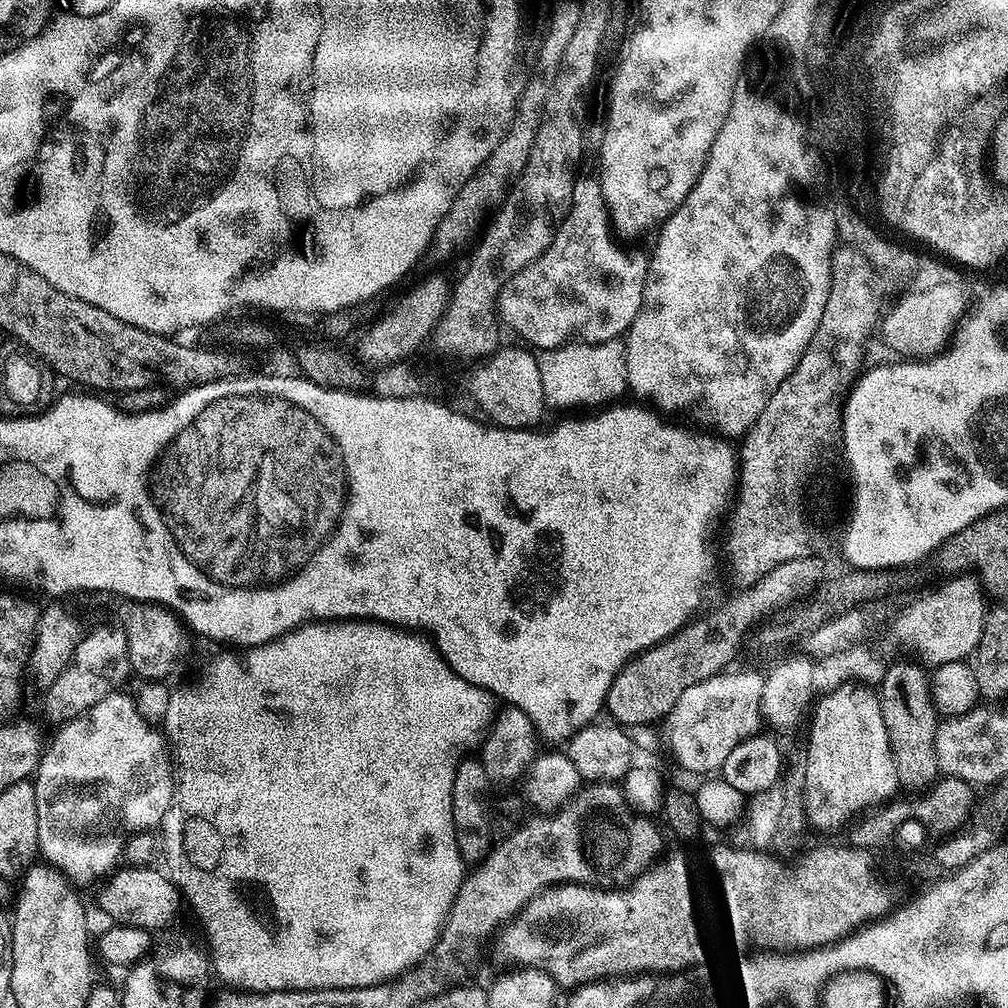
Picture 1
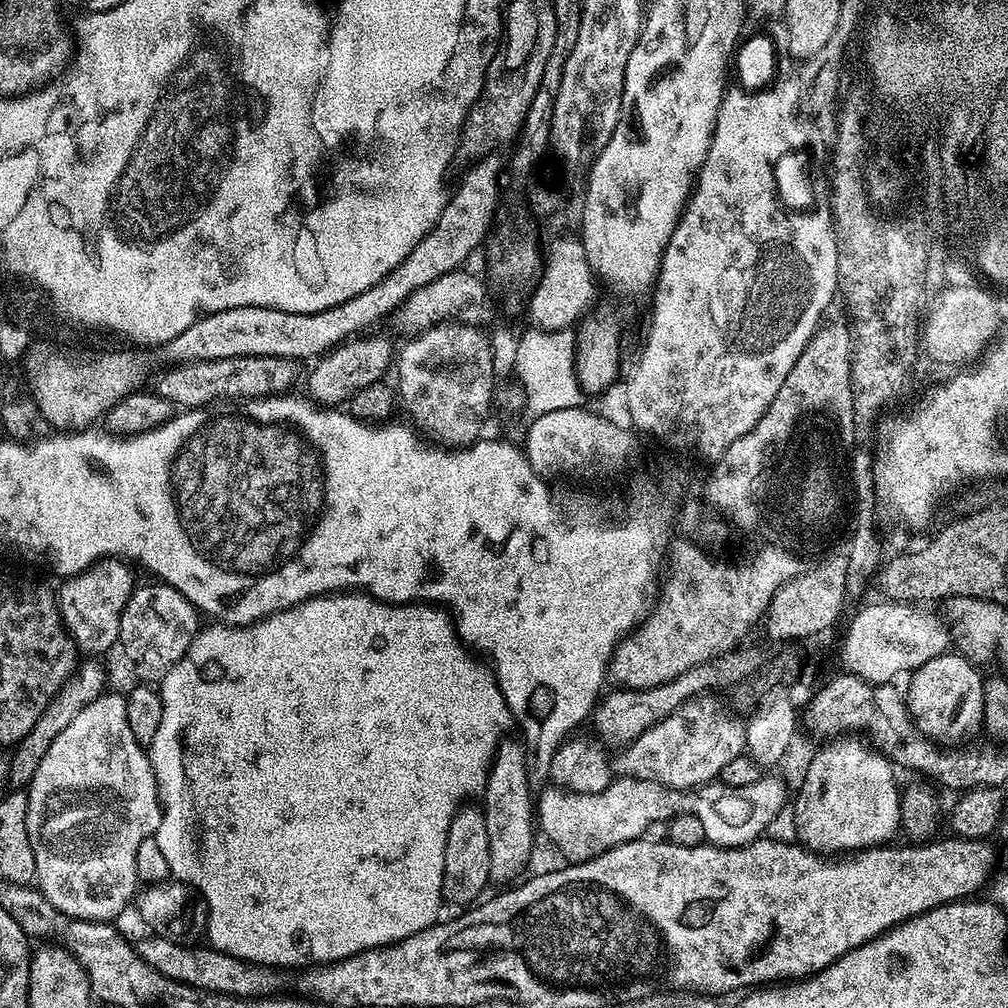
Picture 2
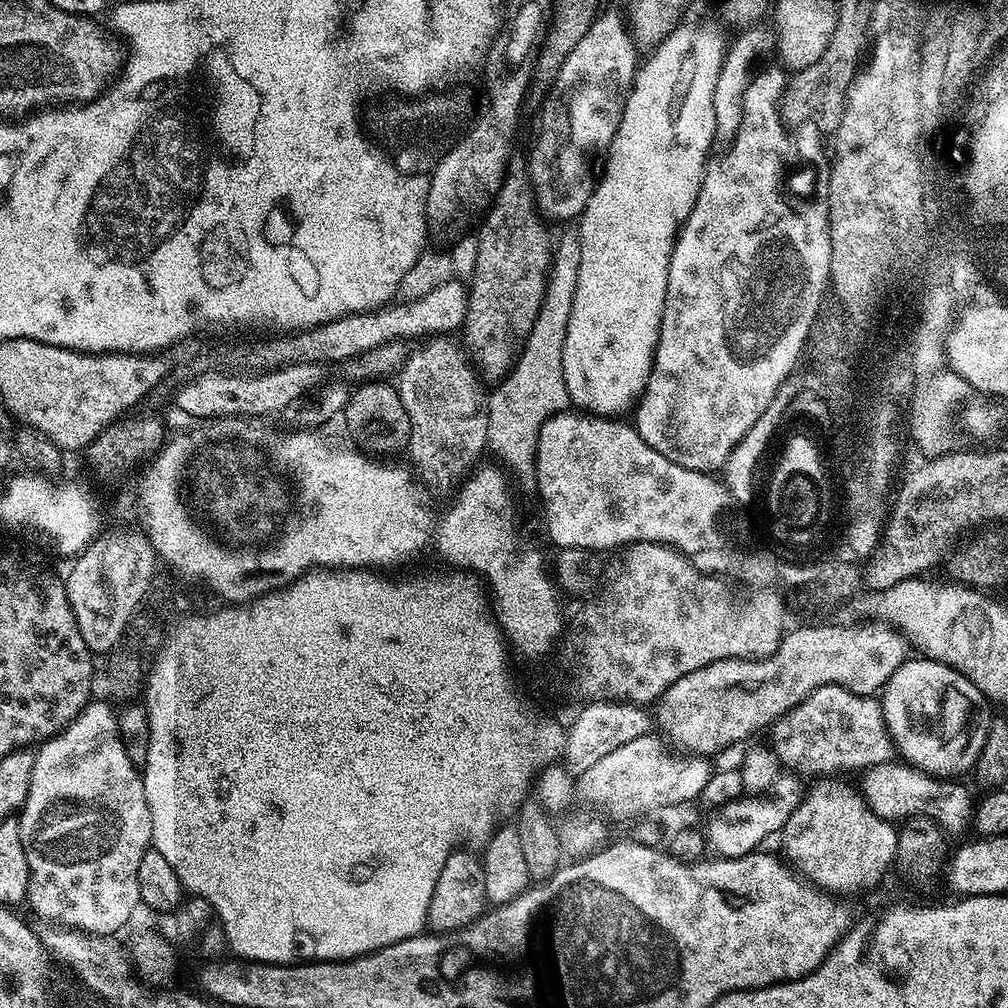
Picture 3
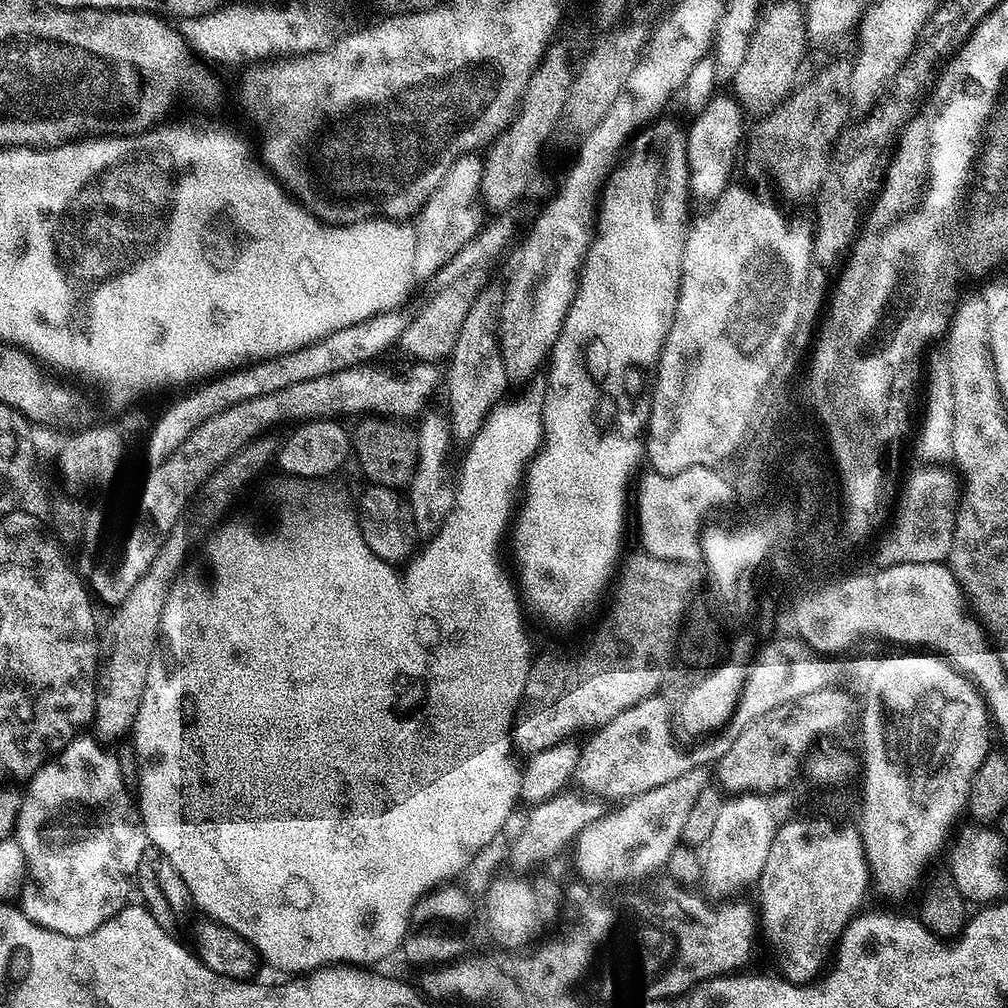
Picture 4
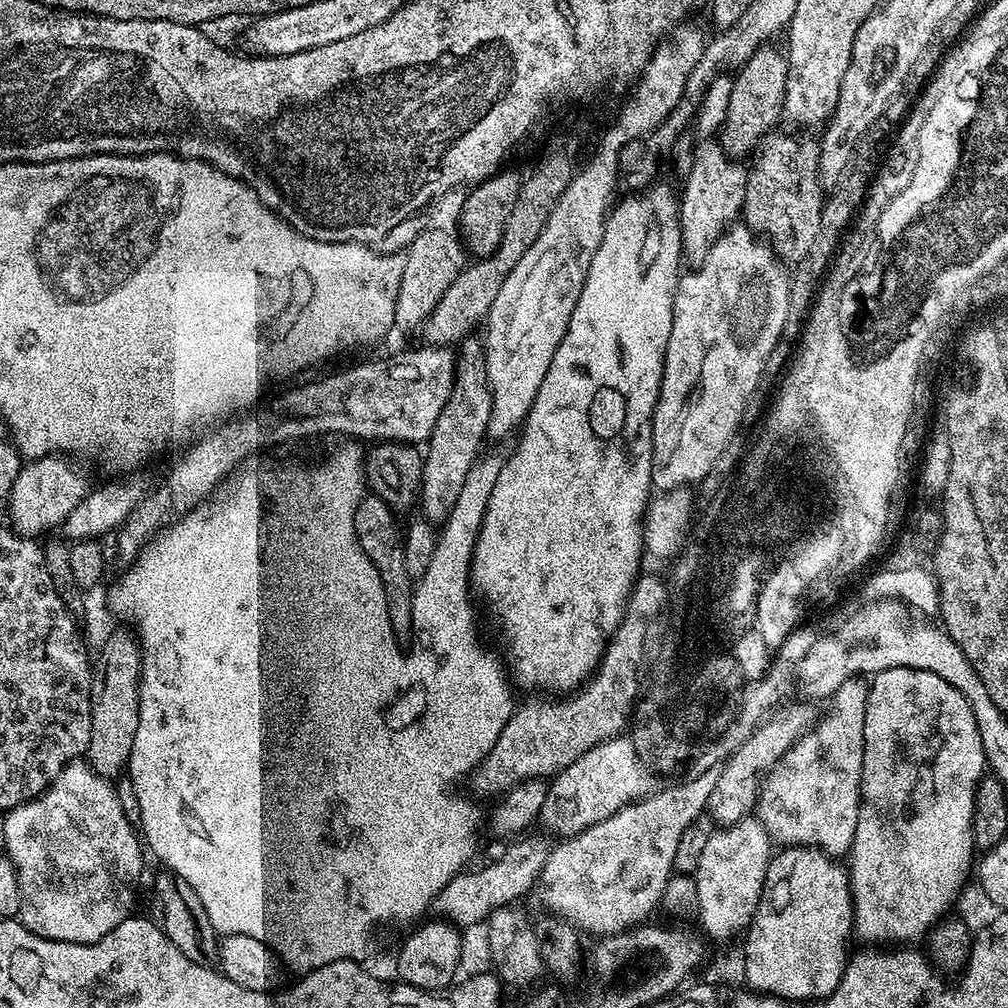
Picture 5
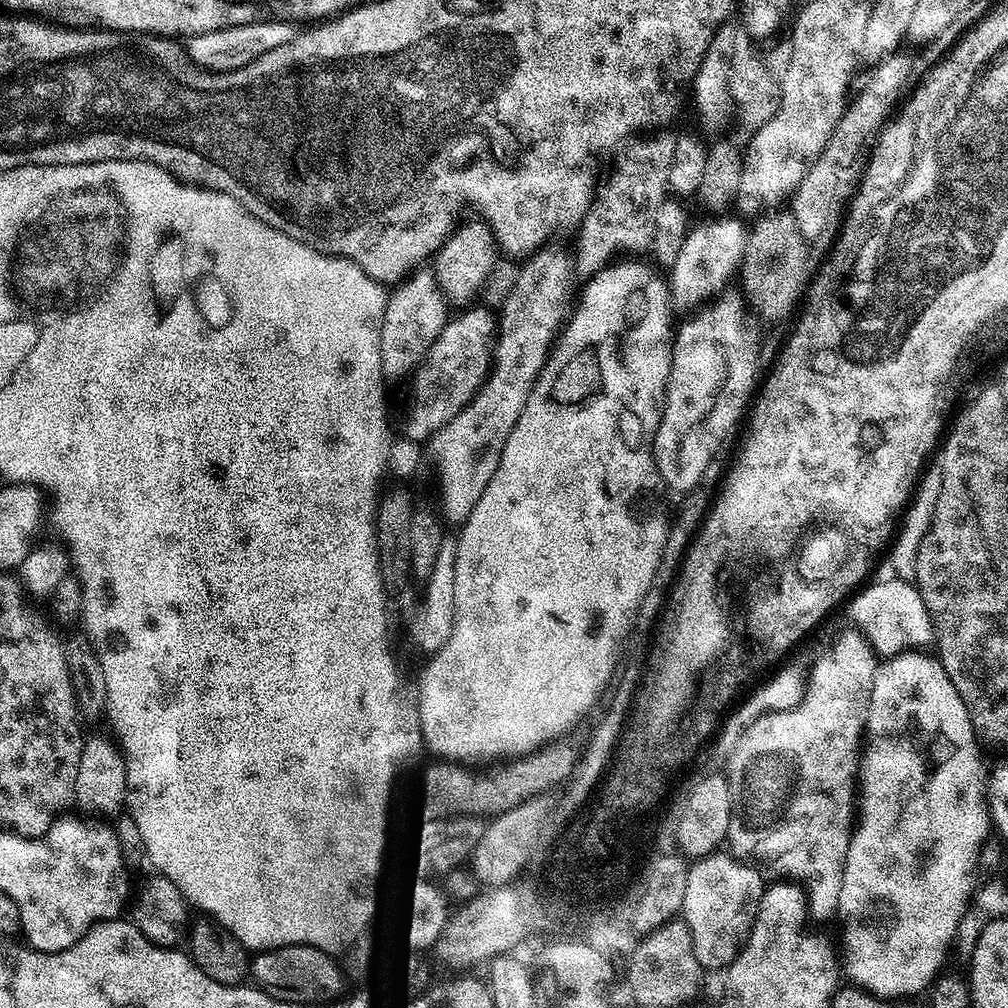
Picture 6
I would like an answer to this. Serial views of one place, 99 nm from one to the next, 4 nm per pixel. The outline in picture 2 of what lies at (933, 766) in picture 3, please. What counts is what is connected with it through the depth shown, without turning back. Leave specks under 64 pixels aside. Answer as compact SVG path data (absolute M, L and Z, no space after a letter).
M945 654L926 662L921 668L911 673L906 688L906 703L908 715L916 726L917 732L922 736L935 740L941 746L960 746L969 738L981 731L983 722L983 681L981 674L976 673L977 665L971 659L959 654Z

